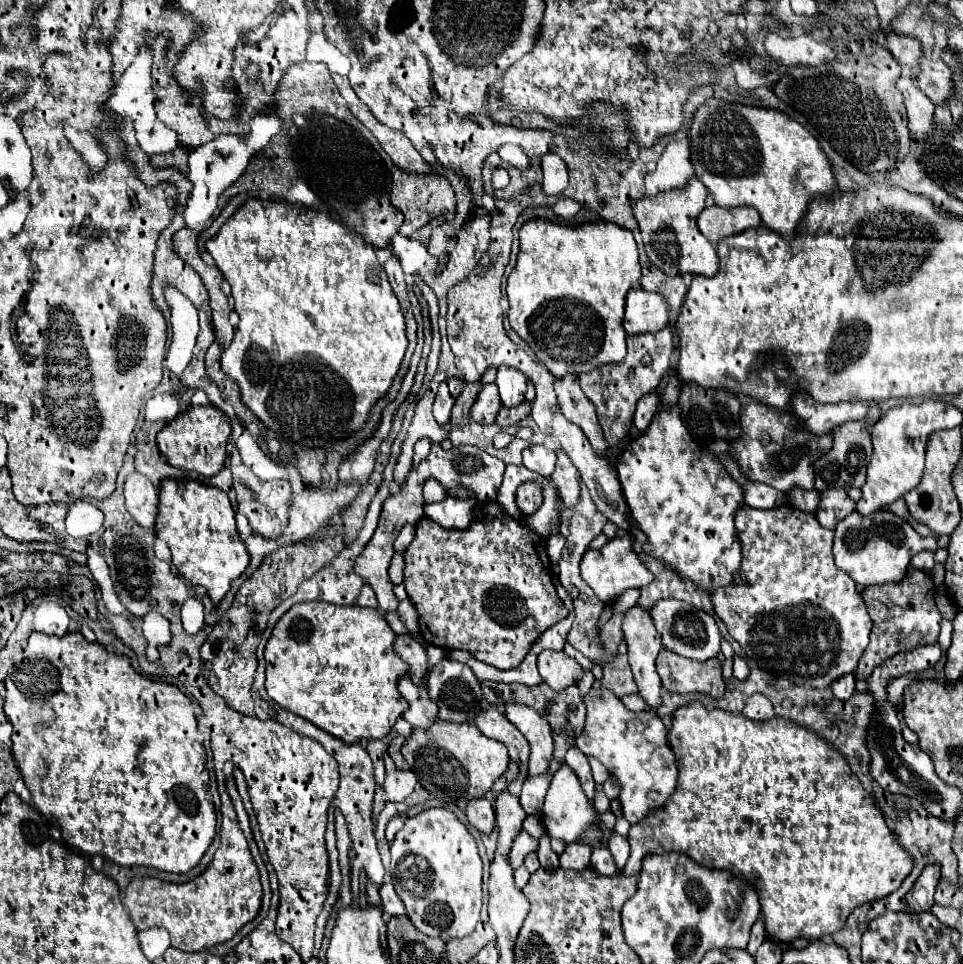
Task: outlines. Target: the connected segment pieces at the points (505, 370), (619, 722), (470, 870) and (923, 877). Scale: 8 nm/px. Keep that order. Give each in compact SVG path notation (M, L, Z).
M499 367L497 369L497 379L495 385L499 387L499 397L505 407L517 407L519 403L525 401L525 391L527 391L527 379L523 373L511 367Z
M591 689L585 697L585 727L575 737L575 745L597 757L613 779L621 783L619 801L623 817L631 825L643 819L651 809L661 807L677 785L677 759L667 739L667 729L653 711L629 711L609 689Z
M427 809L427 811L421 811L419 815L415 817L409 817L403 825L403 829L395 835L393 843L391 843L391 865L389 865L389 871L391 871L391 877L393 877L393 885L395 885L395 891L397 895L401 897L401 901L405 903L405 909L407 909L407 915L411 919L411 923L425 935L431 935L431 937L441 937L443 941L447 939L453 939L453 937L465 937L469 935L477 921L479 921L479 909L481 909L481 883L479 883L479 877L483 873L483 865L481 865L481 857L477 853L477 843L475 839L471 837L471 833L467 831L467 827L449 811L449 809Z
M929 865L927 869L923 869L913 889L906 895L907 903L909 903L907 911L911 913L929 911L933 906L933 893L937 883L939 883L939 865Z

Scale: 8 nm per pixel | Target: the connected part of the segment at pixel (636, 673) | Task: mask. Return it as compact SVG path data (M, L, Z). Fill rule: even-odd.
M629 609L623 619L623 635L625 635L625 643L627 643L629 665L631 665L635 683L639 687L639 695L645 699L645 703L651 709L657 709L661 705L661 679L655 669L655 659L663 645L661 645L661 637L655 631L655 625L653 625L649 613L645 609Z

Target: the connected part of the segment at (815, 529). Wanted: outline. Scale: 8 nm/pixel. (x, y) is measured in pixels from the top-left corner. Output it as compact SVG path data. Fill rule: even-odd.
M789 503L781 507L763 511L745 505L739 509L735 529L743 543L743 567L735 575L735 585L731 589L711 593L713 609L747 657L763 671L777 679L793 681L795 685L825 689L839 677L857 669L863 649L869 645L871 619L855 581L833 561L833 531L823 529L811 513L803 513Z

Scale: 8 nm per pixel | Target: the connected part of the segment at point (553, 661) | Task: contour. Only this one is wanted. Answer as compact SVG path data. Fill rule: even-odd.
M541 651L537 657L537 669L541 679L553 691L563 691L565 687L581 681L583 677L583 667L563 651Z

